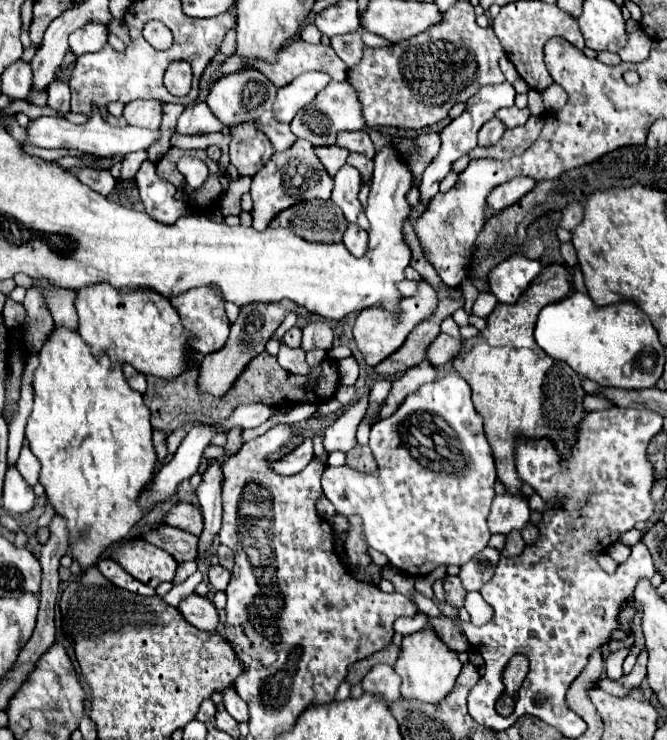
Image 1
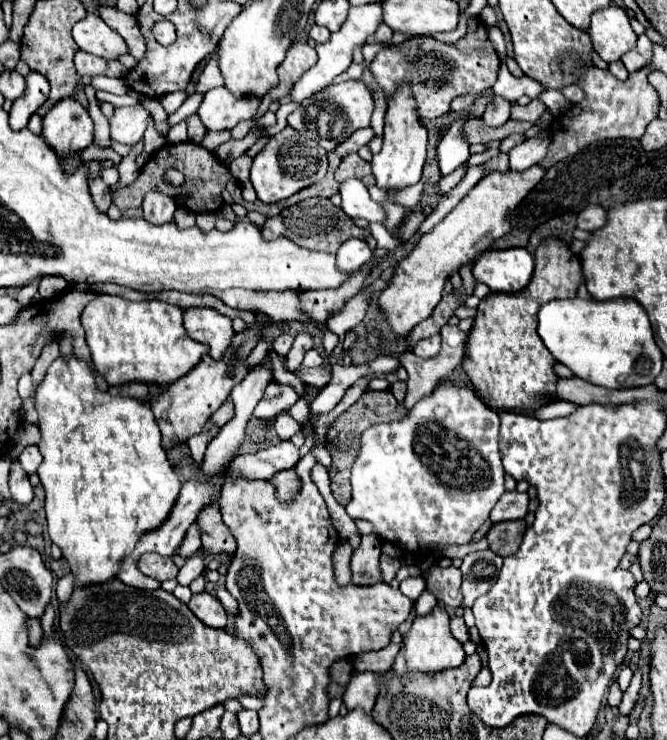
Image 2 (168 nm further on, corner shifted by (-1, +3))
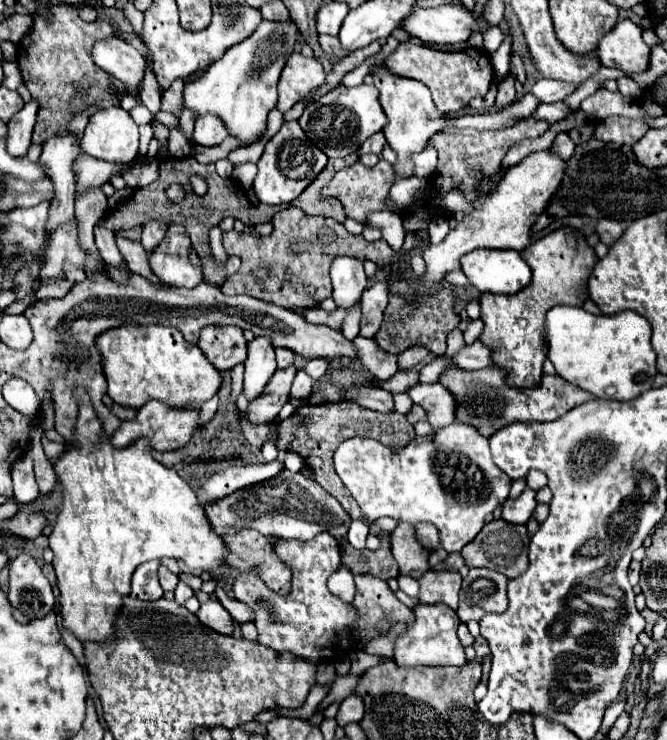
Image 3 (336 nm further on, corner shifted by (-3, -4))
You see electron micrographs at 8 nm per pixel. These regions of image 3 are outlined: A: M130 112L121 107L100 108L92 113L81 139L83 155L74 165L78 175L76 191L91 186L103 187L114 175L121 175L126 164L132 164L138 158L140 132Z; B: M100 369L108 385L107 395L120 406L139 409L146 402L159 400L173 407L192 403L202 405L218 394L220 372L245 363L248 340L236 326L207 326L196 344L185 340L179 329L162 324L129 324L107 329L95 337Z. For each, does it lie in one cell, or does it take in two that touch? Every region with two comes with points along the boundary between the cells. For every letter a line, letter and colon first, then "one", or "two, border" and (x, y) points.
A: two, border (84, 153), (107, 161), (123, 162), (125, 164)
B: two, border (196, 344), (208, 361), (219, 372)

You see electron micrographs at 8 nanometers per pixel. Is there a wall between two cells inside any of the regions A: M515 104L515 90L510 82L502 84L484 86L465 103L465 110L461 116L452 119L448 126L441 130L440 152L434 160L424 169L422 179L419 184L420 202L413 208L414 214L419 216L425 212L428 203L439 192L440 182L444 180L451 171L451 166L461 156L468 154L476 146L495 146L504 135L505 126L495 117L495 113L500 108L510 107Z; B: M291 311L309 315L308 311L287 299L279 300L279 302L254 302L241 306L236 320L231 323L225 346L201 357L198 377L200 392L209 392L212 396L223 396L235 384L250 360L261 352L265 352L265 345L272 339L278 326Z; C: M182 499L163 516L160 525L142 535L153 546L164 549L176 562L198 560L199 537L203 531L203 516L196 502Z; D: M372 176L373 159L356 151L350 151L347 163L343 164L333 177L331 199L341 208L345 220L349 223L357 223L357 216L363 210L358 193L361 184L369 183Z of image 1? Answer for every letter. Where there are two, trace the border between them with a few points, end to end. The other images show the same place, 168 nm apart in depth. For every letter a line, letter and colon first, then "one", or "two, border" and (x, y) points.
A: two, border (494, 117), (478, 130), (476, 136), (477, 145)
B: one
C: two, border (162, 522), (179, 527), (198, 537)
D: two, border (346, 163), (349, 163), (359, 172), (363, 182)

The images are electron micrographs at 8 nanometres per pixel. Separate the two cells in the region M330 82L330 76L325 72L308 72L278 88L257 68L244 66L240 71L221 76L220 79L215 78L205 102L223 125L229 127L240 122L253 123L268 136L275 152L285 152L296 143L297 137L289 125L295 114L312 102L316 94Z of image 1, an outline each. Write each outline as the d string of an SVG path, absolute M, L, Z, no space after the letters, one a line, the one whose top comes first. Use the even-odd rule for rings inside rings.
M244 66L240 71L221 76L220 79L215 78L205 102L223 125L229 127L240 122L253 123L268 136L275 152L285 152L292 148L297 137L293 135L290 125L279 122L274 116L273 103L278 90L257 68Z
M308 72L279 88L273 103L276 120L289 125L295 114L312 102L316 94L330 82L330 76L325 72Z

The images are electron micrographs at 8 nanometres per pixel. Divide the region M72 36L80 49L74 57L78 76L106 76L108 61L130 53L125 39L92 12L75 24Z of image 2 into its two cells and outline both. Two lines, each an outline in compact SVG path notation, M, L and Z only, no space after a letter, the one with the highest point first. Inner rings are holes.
M92 12L75 24L72 36L81 51L106 61L115 61L130 53L125 39Z
M79 50L74 57L74 65L78 76L87 75L91 78L97 76L106 76L108 61Z

